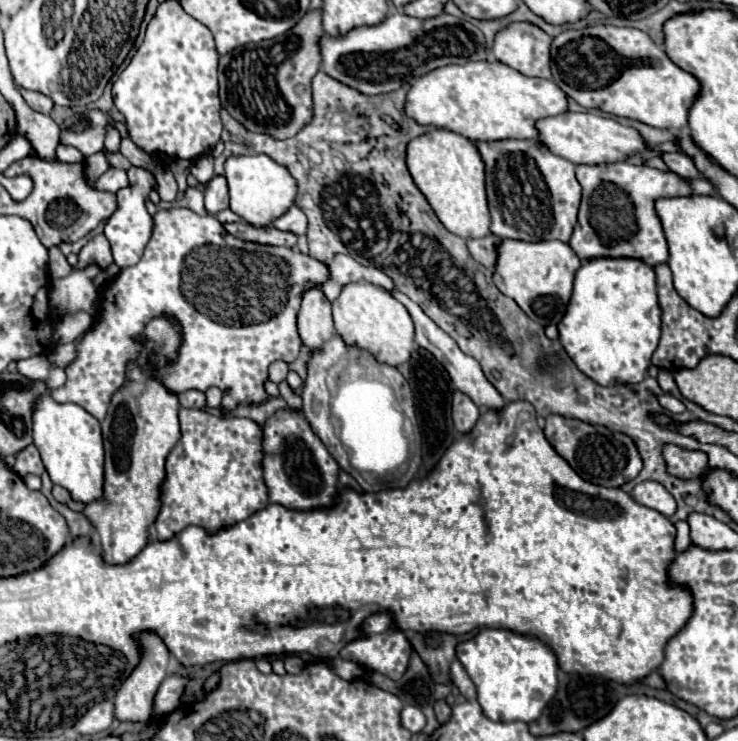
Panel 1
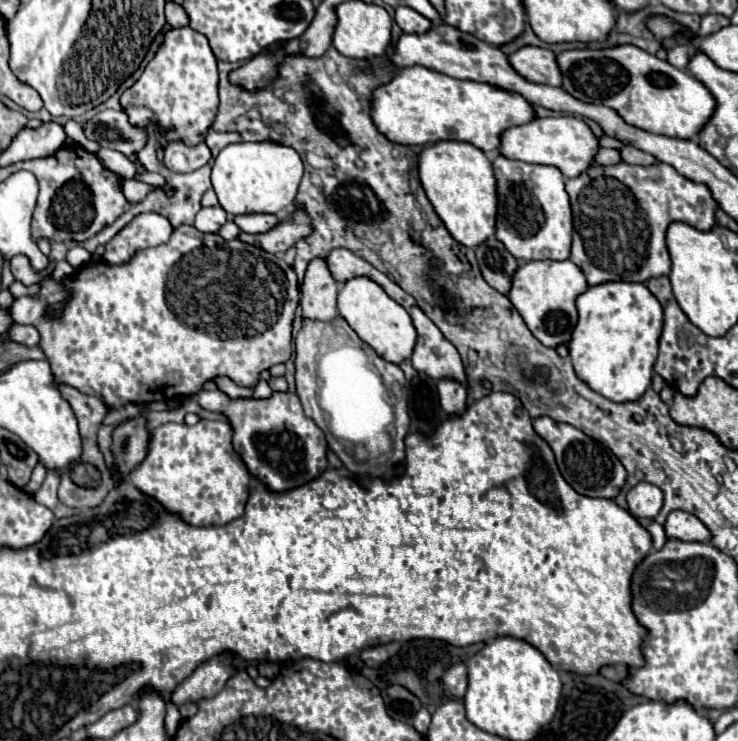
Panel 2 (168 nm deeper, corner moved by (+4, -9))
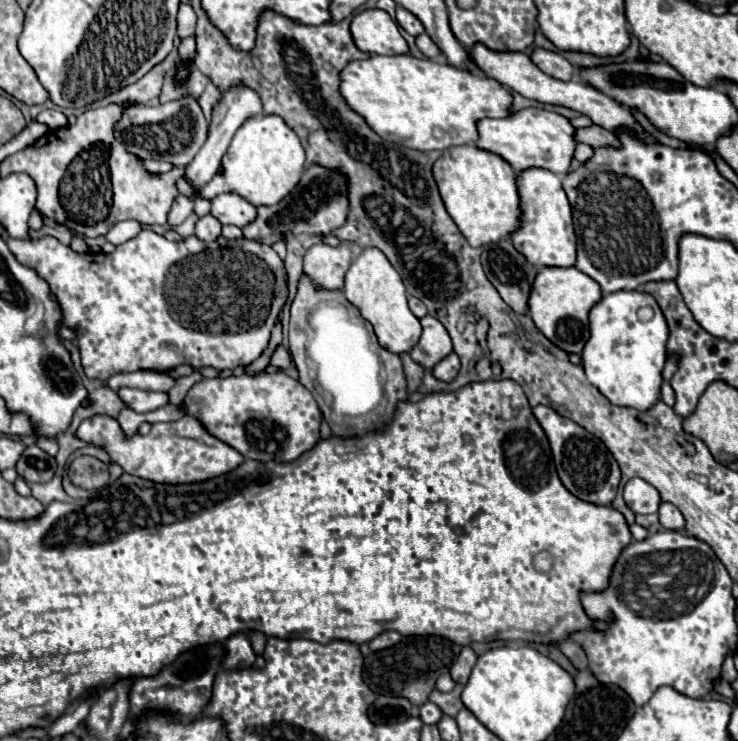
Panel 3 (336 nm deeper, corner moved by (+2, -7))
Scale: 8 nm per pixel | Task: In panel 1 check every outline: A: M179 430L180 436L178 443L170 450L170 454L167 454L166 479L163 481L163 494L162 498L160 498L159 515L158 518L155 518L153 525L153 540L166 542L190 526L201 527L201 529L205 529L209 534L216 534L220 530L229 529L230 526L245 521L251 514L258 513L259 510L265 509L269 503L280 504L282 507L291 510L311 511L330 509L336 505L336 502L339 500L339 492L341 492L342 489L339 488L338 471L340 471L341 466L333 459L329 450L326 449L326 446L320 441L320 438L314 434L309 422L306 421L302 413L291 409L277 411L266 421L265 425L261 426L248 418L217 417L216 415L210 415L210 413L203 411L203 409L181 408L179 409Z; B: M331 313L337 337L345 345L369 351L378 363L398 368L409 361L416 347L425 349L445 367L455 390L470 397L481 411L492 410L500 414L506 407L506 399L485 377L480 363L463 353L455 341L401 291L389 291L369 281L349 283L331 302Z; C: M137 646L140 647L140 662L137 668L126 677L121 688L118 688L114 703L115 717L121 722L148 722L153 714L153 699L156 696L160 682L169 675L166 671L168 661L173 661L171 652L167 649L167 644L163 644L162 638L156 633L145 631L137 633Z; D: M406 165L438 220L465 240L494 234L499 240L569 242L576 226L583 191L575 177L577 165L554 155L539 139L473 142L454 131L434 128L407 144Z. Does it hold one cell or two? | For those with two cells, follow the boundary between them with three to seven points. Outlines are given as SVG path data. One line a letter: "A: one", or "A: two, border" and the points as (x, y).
A: two, border (263, 426), (262, 475), (267, 488), (269, 502)
B: two, border (388, 292), (409, 314), (413, 324), (414, 343), (416, 346)
C: one
D: two, border (475, 142), (484, 165), (484, 188), (490, 215), (489, 230), (491, 233)

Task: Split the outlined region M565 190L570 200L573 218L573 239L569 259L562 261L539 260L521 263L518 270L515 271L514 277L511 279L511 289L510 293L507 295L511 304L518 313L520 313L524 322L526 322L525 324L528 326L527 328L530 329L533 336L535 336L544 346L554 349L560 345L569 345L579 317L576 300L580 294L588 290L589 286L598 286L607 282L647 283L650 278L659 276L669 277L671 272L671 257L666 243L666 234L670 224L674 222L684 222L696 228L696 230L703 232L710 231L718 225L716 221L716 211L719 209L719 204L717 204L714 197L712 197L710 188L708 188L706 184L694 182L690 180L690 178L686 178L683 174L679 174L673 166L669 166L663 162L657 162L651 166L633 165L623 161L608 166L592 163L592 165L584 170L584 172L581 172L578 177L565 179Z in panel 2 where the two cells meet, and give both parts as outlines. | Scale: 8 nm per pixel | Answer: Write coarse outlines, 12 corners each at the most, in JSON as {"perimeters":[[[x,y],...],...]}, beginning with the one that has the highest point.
{"perimeters":[[[673,166],[565,179],[589,286],[669,277],[670,224],[718,225]],[[571,260],[521,263],[507,297],[533,336],[569,345],[588,288]]]}

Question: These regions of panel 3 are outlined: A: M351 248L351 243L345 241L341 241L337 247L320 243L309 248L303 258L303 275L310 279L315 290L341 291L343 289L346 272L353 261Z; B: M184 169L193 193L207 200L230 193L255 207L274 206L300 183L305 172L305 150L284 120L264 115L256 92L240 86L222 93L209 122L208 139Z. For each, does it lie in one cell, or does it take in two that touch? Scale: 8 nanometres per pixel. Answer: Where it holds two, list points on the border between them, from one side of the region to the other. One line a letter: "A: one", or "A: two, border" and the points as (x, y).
A: one
B: two, border (262, 113), (250, 117), (233, 134), (220, 158), (219, 170), (199, 190), (199, 194)

